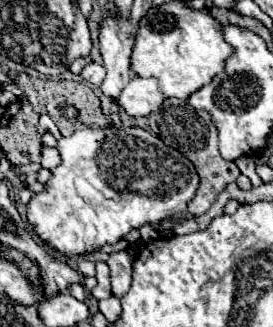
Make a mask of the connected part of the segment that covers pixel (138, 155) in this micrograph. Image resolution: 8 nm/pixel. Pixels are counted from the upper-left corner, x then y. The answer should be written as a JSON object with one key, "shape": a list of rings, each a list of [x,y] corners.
{"shape":[[[81,128],[61,138],[57,150],[63,162],[53,170],[47,190],[35,194],[27,204],[27,218],[43,242],[67,256],[79,256],[103,244],[115,244],[129,230],[141,228],[143,224],[159,224],[165,218],[181,216],[199,188],[199,176],[191,160],[143,128]]]}

